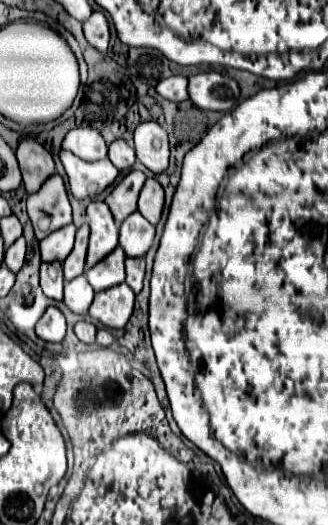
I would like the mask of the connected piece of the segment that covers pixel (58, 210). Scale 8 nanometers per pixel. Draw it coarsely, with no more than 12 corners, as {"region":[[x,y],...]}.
{"region":[[60,174],[28,196],[38,240],[72,224]]}

